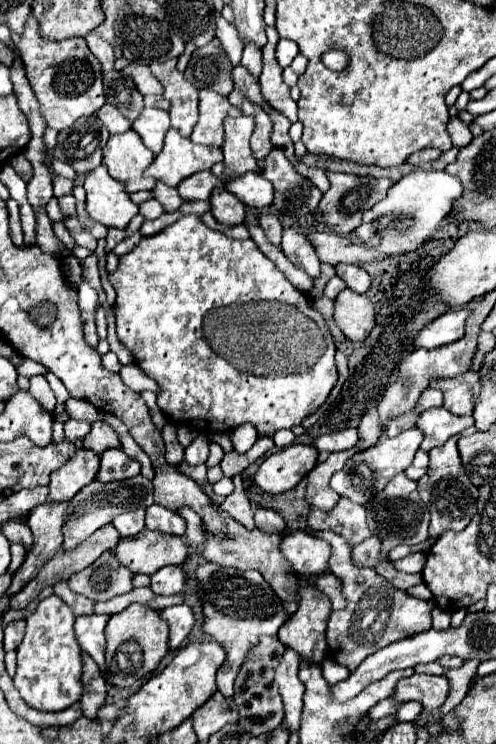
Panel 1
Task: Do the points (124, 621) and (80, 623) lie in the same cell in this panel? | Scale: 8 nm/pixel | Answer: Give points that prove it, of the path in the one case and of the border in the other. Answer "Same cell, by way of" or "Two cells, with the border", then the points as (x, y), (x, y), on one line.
Two cells, with the border (101, 670), (106, 669), (106, 640), (104, 631), (107, 627), (109, 617)

